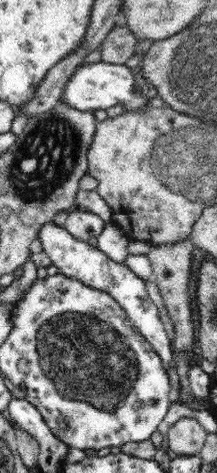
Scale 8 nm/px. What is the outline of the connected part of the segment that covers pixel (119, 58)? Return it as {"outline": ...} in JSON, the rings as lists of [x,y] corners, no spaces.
{"outline":[[[113,27],[101,45],[101,61],[113,65],[125,65],[133,53],[139,39],[127,27]]]}

